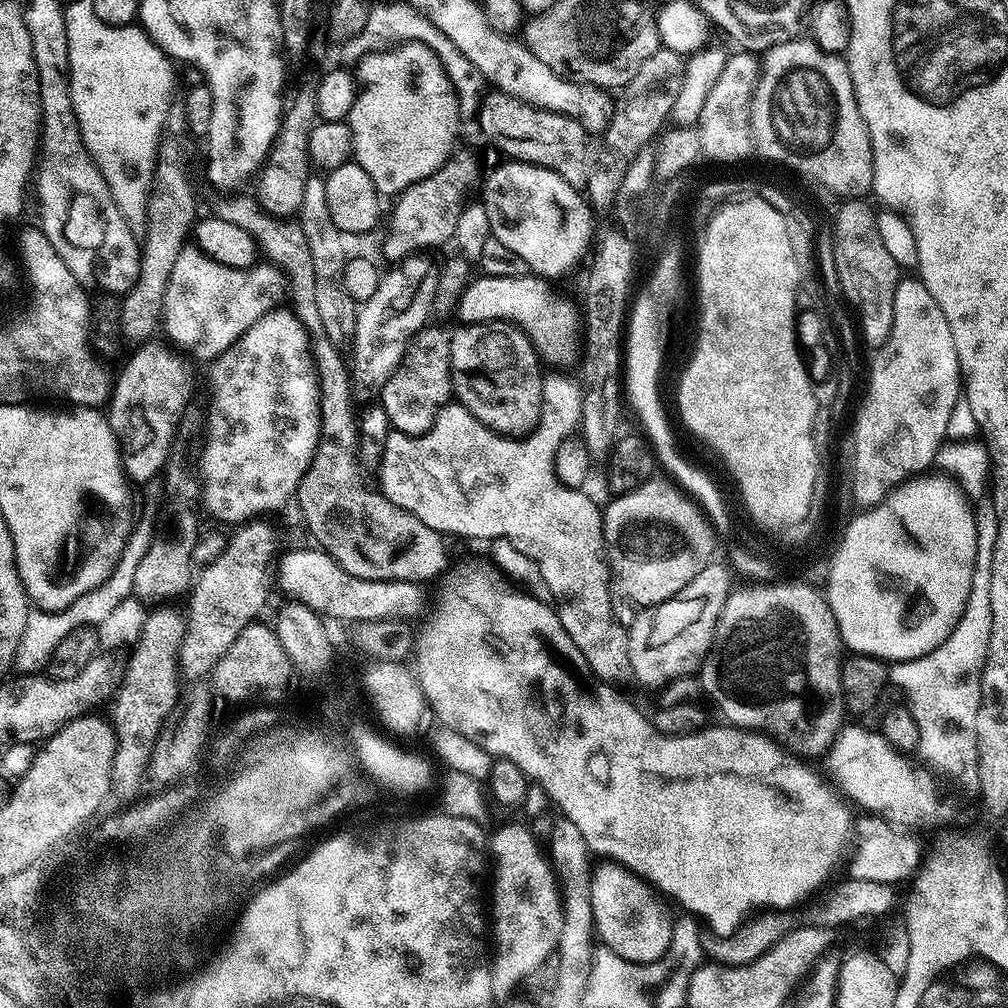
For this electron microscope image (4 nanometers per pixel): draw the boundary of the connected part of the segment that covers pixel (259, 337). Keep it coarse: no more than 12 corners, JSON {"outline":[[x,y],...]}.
{"outline":[[273,310],[211,361],[198,484],[239,526],[321,439],[306,325]]}

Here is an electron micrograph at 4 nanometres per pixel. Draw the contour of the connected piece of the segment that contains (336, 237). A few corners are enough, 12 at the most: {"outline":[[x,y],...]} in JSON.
{"outline":[[312,176],[296,213],[314,267],[322,331],[351,343],[357,301],[346,262],[381,263],[387,231],[340,232]]}

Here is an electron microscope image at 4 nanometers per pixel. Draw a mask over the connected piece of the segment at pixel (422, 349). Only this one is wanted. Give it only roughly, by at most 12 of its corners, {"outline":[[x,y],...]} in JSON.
{"outline":[[424,326],[380,389],[395,431],[420,436],[453,399],[450,336]]}

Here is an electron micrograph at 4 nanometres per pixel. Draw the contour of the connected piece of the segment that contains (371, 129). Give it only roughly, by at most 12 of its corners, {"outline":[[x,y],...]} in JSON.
{"outline":[[435,50],[362,57],[346,121],[384,198],[457,147],[460,99]]}

